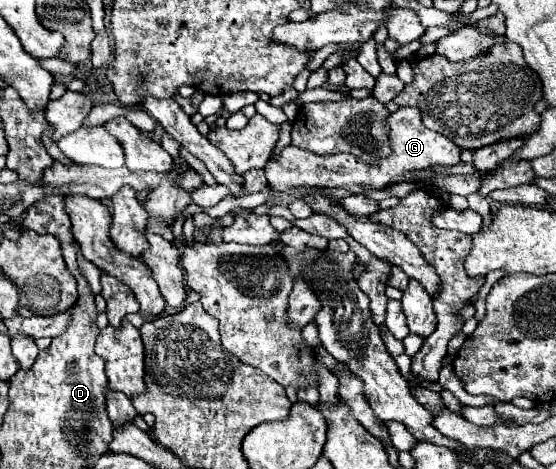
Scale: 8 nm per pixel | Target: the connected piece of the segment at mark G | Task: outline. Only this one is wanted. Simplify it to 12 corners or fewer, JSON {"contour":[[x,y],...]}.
{"contour":[[415,107],[387,119],[391,155],[365,163],[287,145],[265,165],[277,191],[341,187],[355,195],[461,149]]}

